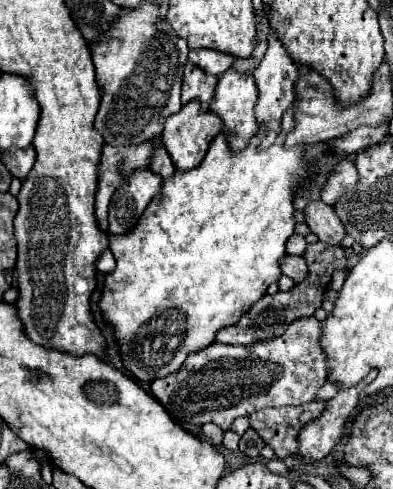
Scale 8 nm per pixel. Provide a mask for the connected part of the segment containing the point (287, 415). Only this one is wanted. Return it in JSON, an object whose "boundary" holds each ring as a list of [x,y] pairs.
{"boundary":[[[311,401],[301,407],[263,409],[249,417],[251,427],[263,435],[265,445],[271,445],[275,457],[285,459],[297,451],[297,435],[305,423],[319,417],[325,409],[323,401]]]}

